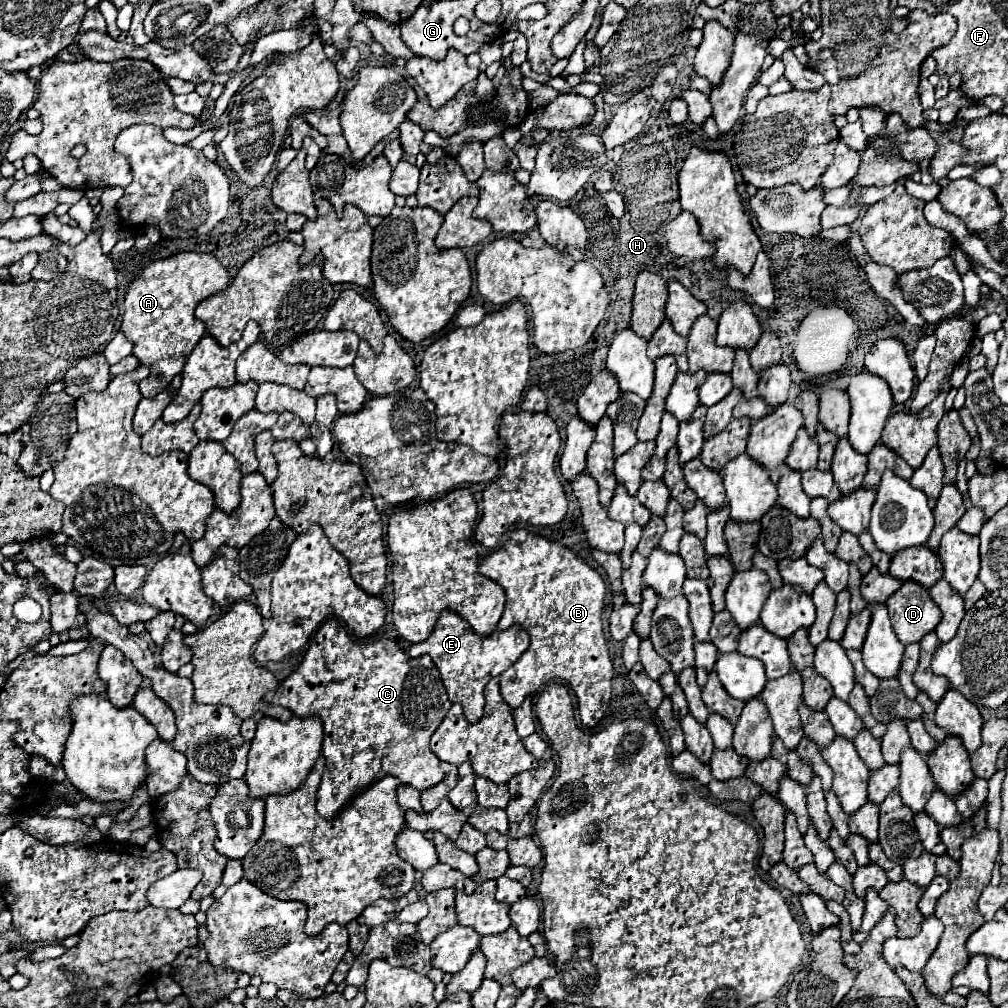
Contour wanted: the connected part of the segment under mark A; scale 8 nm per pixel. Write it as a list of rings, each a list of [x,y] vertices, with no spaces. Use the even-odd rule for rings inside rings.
[[[179,253],[179,255],[173,255],[169,259],[159,259],[159,261],[151,263],[129,285],[127,295],[125,295],[125,315],[123,315],[121,331],[135,345],[133,355],[143,365],[151,367],[151,375],[141,381],[141,395],[143,397],[155,397],[173,381],[175,375],[179,375],[183,371],[183,365],[185,365],[189,353],[193,351],[193,347],[199,343],[199,339],[205,333],[205,325],[193,315],[195,307],[203,299],[207,299],[219,291],[225,291],[229,281],[231,281],[231,277],[229,277],[227,269],[217,261],[215,255],[211,255],[211,253]]]

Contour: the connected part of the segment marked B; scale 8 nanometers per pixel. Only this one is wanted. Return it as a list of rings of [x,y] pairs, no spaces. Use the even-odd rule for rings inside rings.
[[[525,529],[511,533],[503,549],[493,551],[479,565],[479,573],[505,589],[507,605],[499,629],[521,625],[531,635],[529,649],[501,673],[501,695],[511,709],[521,707],[527,695],[541,685],[563,679],[577,695],[581,723],[595,727],[611,701],[613,663],[603,633],[601,613],[605,607],[605,581],[571,549],[561,547]]]

